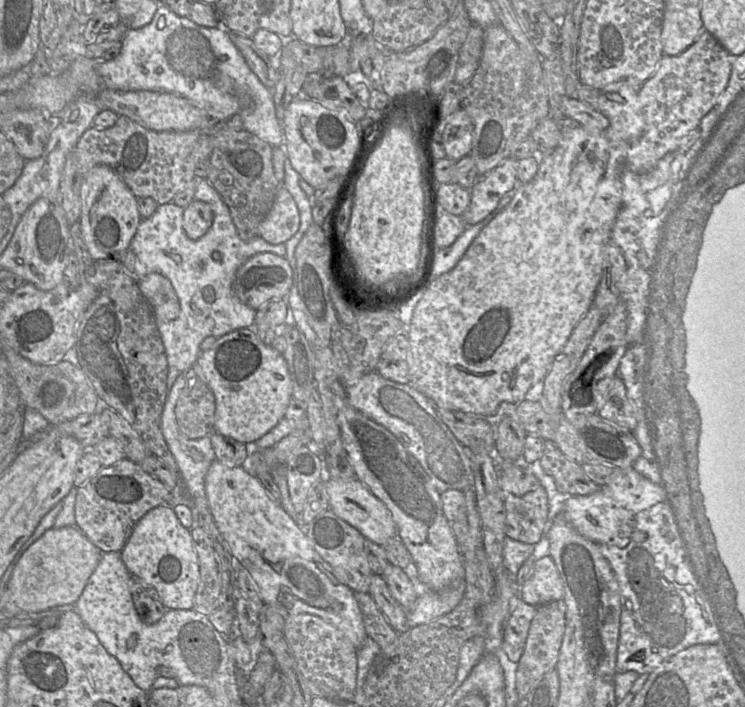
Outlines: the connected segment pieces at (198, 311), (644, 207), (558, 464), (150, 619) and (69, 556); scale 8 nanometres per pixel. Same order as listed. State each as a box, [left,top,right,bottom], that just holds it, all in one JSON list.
[[130,179,286,391],[611,108,718,275],[540,442,600,497],[129,575,167,625],[1,524,102,616]]

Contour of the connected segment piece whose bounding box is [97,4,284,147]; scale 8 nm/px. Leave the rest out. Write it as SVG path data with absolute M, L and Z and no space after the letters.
M159 4L151 22L139 29L128 29L120 54L111 61L100 60L97 71L110 89L174 93L205 110L214 121L240 114L245 130L272 147L284 146L272 91L249 68L228 31L220 23L215 28L200 26L189 17L178 16L166 4Z

